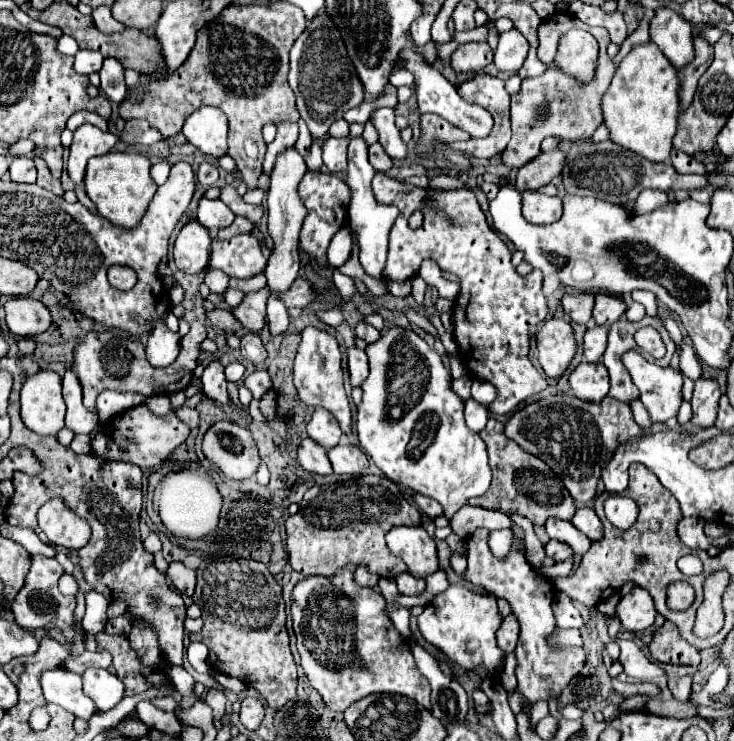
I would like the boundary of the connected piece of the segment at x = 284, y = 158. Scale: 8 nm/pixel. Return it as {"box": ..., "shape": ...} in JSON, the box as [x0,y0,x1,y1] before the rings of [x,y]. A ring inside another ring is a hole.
{"box":[264,147,306,337],"shape":[[[292,147],[278,155],[274,169],[270,173],[270,189],[268,189],[268,197],[266,197],[266,207],[268,207],[268,235],[272,237],[274,247],[272,247],[268,265],[264,269],[264,275],[268,281],[266,285],[270,289],[270,297],[266,303],[266,319],[268,319],[268,331],[272,337],[282,335],[290,323],[290,317],[288,317],[284,301],[280,299],[280,293],[288,291],[288,287],[292,287],[292,283],[298,277],[298,269],[300,269],[298,233],[300,233],[300,227],[304,221],[306,207],[302,207],[302,201],[298,197],[298,183],[304,177],[304,173],[306,173],[306,163],[298,155],[298,151]]]}

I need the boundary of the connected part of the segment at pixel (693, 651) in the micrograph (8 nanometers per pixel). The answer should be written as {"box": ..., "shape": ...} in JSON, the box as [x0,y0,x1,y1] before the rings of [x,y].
{"box":[650,621,700,665],"shape":[[[664,621],[664,625],[654,633],[654,639],[650,643],[650,653],[660,663],[688,663],[698,665],[700,653],[694,645],[690,645],[678,631],[676,623]]]}

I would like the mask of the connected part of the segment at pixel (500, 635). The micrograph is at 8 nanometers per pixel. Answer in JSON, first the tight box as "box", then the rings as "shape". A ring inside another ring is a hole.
{"box":[496,615,520,653],"shape":[[[508,615],[496,633],[500,649],[504,649],[506,653],[512,653],[518,643],[518,631],[520,631],[520,625],[518,625],[516,615]]]}

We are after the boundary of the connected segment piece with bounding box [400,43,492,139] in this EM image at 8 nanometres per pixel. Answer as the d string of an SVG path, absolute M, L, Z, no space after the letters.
M412 43L400 53L400 59L404 59L404 67L414 73L414 83L416 83L416 95L418 95L420 113L440 115L440 117L448 119L452 125L456 125L456 127L464 129L466 133L470 133L472 139L488 137L488 133L490 133L490 129L492 129L492 115L488 115L488 111L486 111L484 107L476 107L476 105L466 103L466 101L458 95L456 87L454 87L438 69L434 69L434 67L428 65L428 63L424 63L424 59L414 53L414 45L412 45Z

